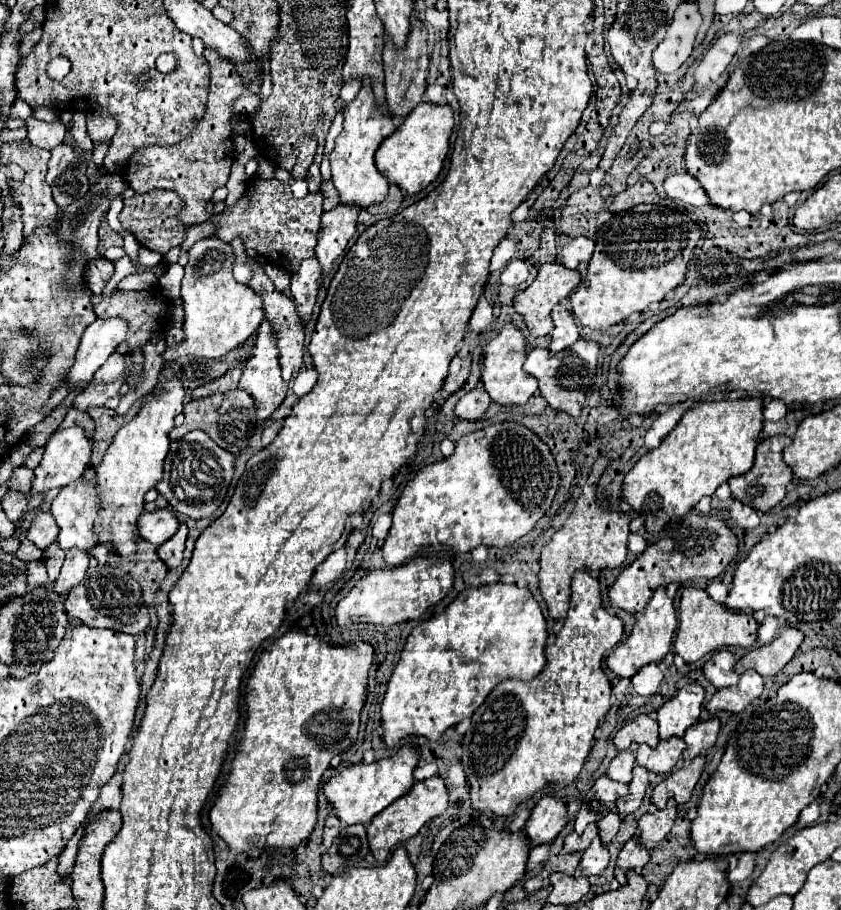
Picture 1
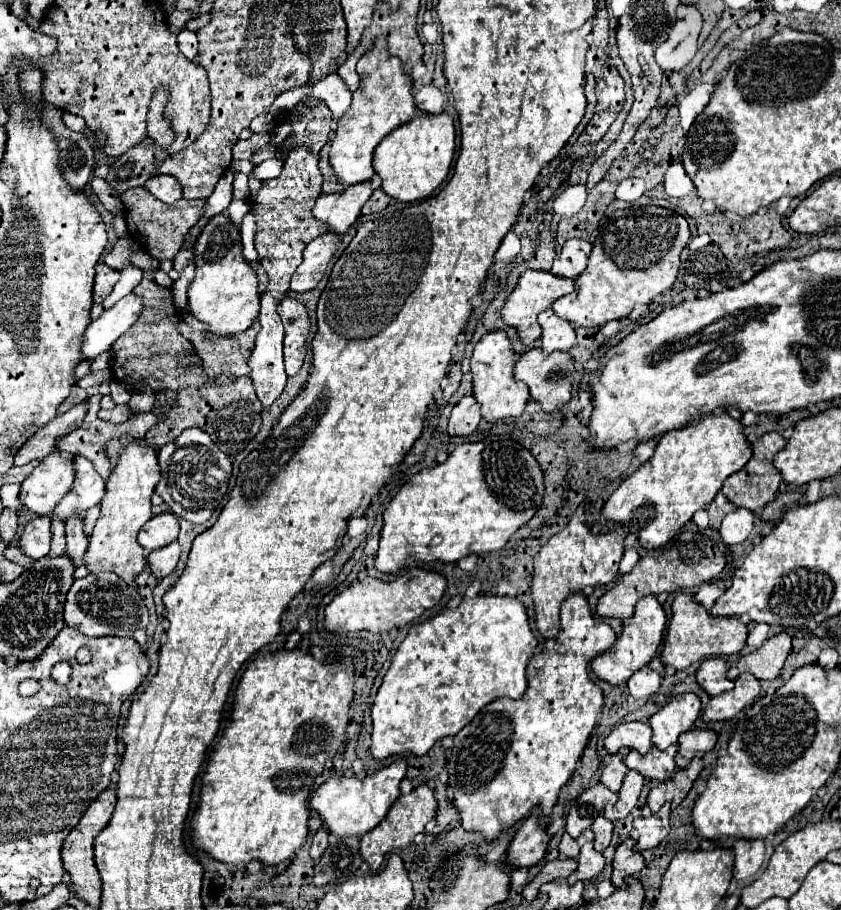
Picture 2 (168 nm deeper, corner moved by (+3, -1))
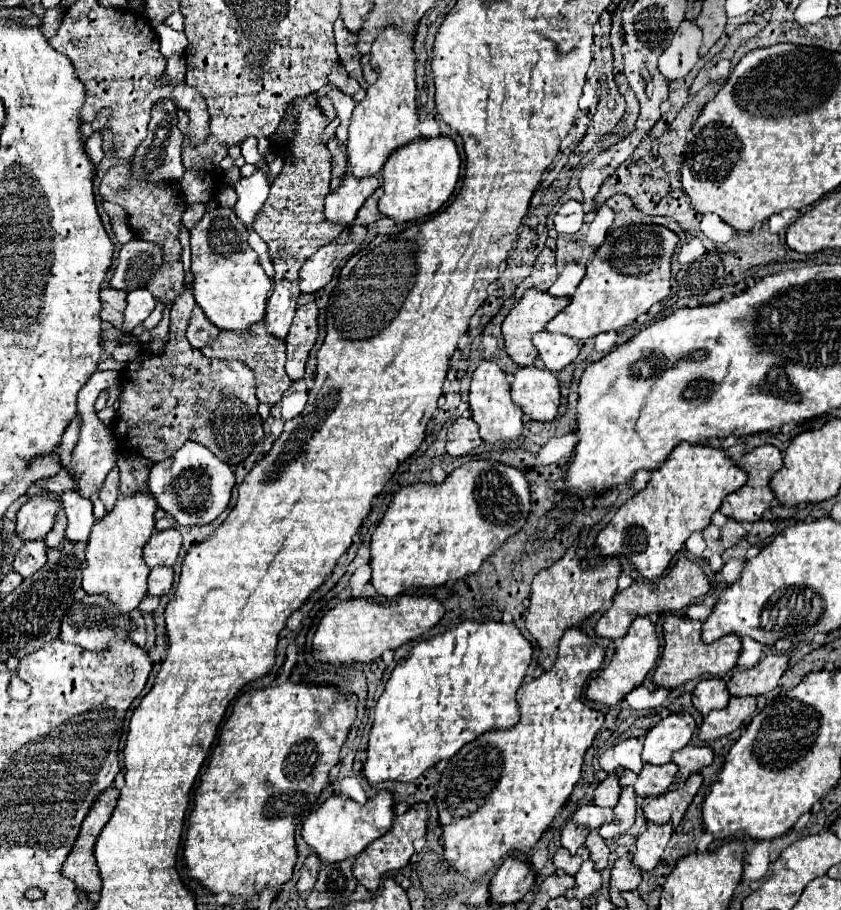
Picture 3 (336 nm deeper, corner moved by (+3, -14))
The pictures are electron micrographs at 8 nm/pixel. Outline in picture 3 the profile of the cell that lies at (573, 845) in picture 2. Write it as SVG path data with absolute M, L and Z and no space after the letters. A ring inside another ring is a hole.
M558 849L558 851L554 853L552 861L554 861L554 865L556 865L558 869L562 869L564 873L576 875L576 873L578 873L578 867L582 865L584 859L582 859L580 855L570 855L566 849Z

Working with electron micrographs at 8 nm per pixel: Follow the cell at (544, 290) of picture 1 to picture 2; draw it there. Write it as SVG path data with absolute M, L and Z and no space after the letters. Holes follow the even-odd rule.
M526 270L520 276L514 292L508 296L508 300L502 308L502 318L506 320L506 324L510 324L518 330L518 336L526 346L532 346L542 334L542 328L538 324L538 314L546 308L552 308L552 304L560 296L566 296L572 290L574 290L574 280L572 278L562 278L562 276L556 276L552 272L544 272L544 270Z

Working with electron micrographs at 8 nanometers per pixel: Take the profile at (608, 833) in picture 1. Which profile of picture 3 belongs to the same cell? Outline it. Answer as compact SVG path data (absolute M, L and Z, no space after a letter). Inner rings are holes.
M590 831L590 835L586 837L586 843L584 843L590 851L590 859L594 861L594 867L598 871L606 869L608 865L608 855L610 855L610 849L608 845L604 843L604 839L598 835L598 831Z

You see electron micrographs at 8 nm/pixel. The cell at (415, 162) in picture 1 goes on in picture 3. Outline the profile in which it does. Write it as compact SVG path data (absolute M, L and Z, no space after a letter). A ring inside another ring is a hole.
M444 135L436 139L416 139L412 145L408 143L406 147L400 147L400 151L394 153L382 169L384 195L378 203L380 213L394 219L394 223L408 223L436 213L456 189L460 163L454 141Z

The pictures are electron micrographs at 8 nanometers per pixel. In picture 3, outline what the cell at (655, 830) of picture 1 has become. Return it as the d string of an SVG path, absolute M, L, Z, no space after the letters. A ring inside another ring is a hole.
M650 823L636 837L636 853L634 853L632 863L636 867L640 867L642 871L652 871L658 865L670 835L672 835L672 825L670 823L666 823L666 825L652 825Z

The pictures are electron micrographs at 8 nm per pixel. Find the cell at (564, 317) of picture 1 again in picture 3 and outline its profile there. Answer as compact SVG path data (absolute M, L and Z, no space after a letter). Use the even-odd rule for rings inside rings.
M540 331L532 337L532 343L538 349L538 355L544 361L544 367L552 373L562 371L566 365L570 365L578 357L576 341L562 333Z

